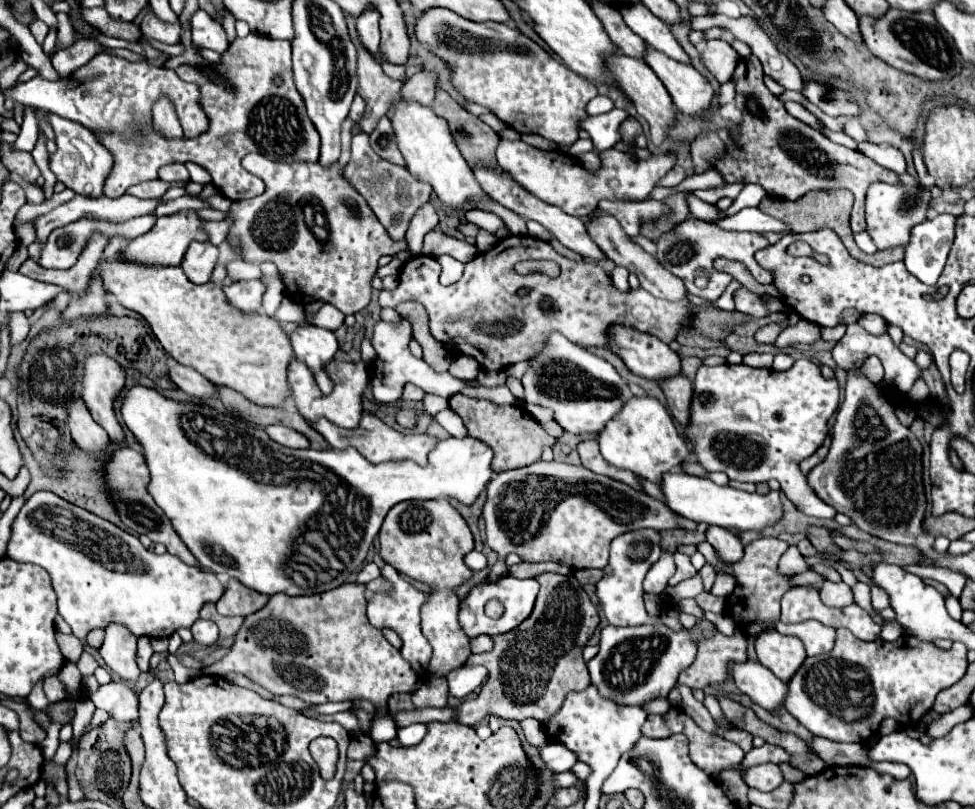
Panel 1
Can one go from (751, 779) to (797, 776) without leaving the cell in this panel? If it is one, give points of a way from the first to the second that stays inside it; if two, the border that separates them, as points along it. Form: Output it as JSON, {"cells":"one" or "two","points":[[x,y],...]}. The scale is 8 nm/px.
{"cells":"two","points":[[779,764],[781,772],[784,774],[785,780]]}

